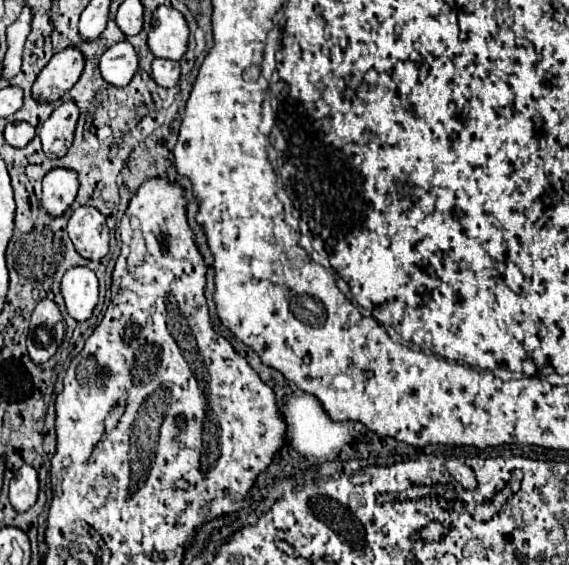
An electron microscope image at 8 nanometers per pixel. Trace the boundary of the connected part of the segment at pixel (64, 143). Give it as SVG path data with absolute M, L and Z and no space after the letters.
M63 102L43 124L39 138L47 158L63 158L73 142L79 108L75 102Z

